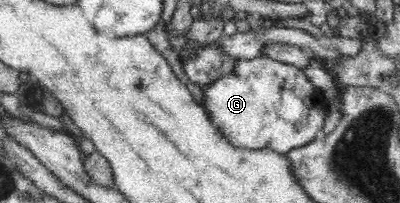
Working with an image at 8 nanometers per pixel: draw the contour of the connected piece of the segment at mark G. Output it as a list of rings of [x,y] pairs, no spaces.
[[[264,55],[250,60],[236,61],[233,68],[218,80],[201,87],[204,94],[203,108],[224,140],[243,149],[270,149],[280,154],[304,146],[321,136],[327,110],[323,93],[306,78],[304,71],[293,64],[284,64]]]

